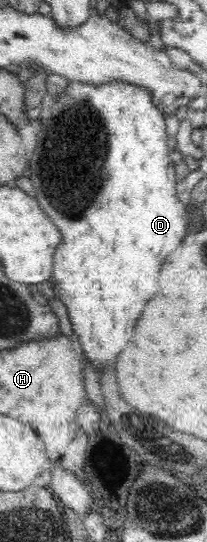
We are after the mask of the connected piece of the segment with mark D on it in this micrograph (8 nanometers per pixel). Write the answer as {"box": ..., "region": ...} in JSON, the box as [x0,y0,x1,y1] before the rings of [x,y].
{"box":[30,82,189,375],"region":[[[71,82],[68,90],[64,90],[54,100],[52,107],[43,109],[38,117],[40,132],[38,133],[36,152],[30,162],[30,180],[34,182],[36,188],[36,200],[40,202],[42,210],[50,216],[50,220],[58,226],[62,232],[62,242],[56,249],[53,256],[53,275],[51,280],[57,282],[58,290],[56,296],[66,306],[69,316],[73,337],[76,341],[76,347],[80,351],[81,358],[88,362],[99,375],[104,369],[112,364],[116,364],[118,354],[124,350],[128,340],[134,336],[134,326],[146,308],[148,300],[156,296],[158,286],[156,286],[156,276],[170,252],[180,246],[180,242],[186,236],[186,229],[189,225],[189,211],[177,197],[176,187],[178,178],[175,174],[175,166],[169,155],[169,148],[166,145],[166,125],[164,125],[165,114],[161,113],[152,101],[150,93],[146,88],[135,88],[130,84],[112,82],[112,84],[102,84],[94,86],[80,82]]]}

